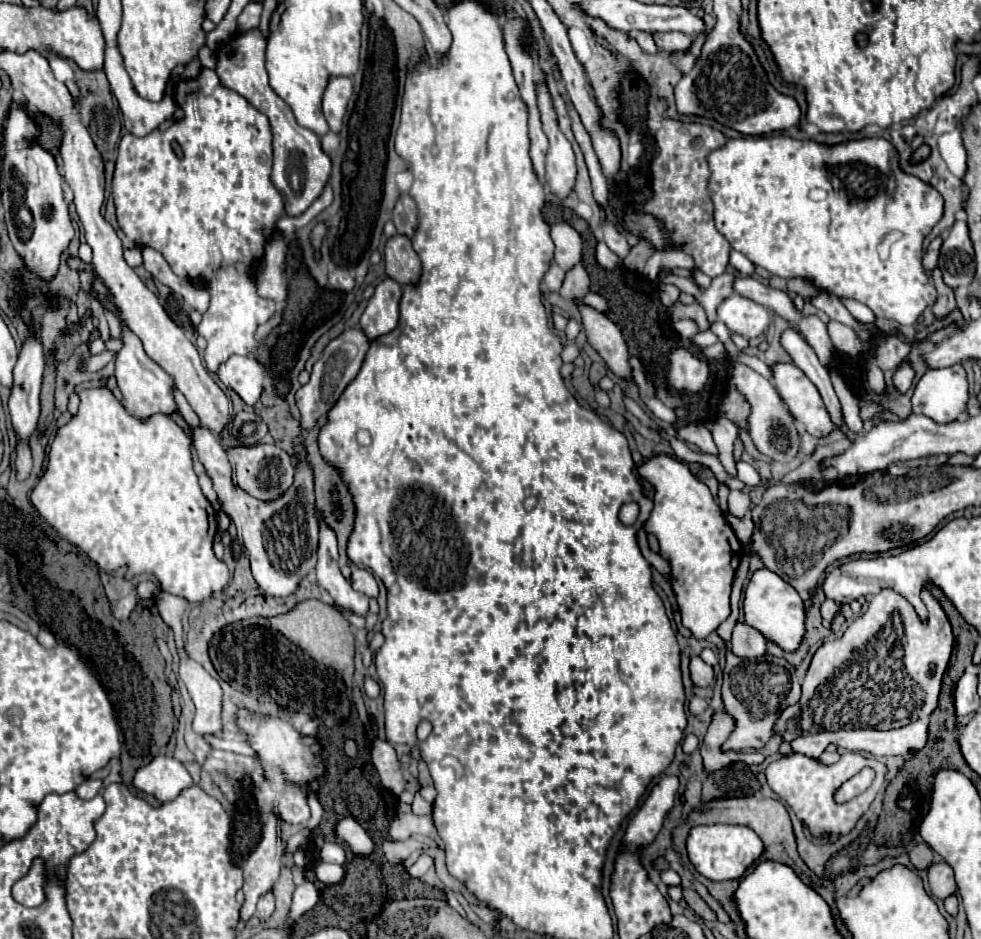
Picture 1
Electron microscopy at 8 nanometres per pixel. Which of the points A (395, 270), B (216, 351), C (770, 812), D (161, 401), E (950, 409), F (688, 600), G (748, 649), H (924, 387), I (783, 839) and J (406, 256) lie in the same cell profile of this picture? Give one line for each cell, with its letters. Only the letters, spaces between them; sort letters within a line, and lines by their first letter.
A J
B
C I
D
E H
F
G

